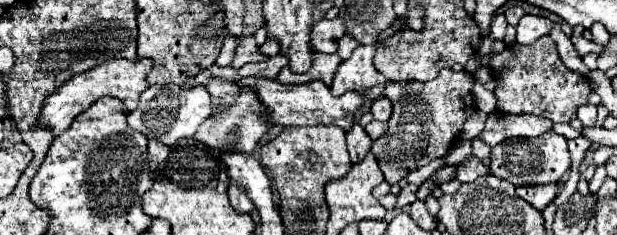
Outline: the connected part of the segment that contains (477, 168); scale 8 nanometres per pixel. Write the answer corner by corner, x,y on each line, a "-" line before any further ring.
470,155
458,165
458,177
456,179
462,183
470,183
470,181
478,179
480,175
490,175
490,171
482,165
482,161
476,155

